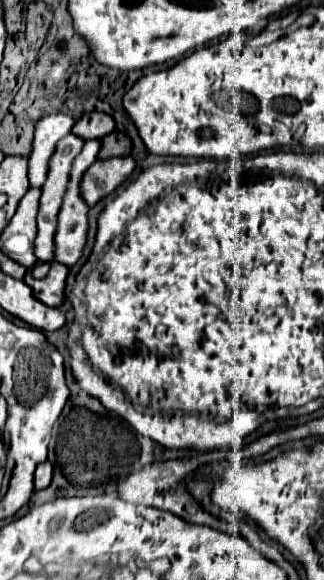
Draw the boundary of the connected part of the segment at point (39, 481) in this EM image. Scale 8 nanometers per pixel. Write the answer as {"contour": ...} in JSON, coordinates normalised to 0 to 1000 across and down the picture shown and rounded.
{"contour":[[[148,795],[123,798],[111,805],[111,816],[105,816],[105,840],[111,843],[142,843],[160,829],[160,802]]]}

